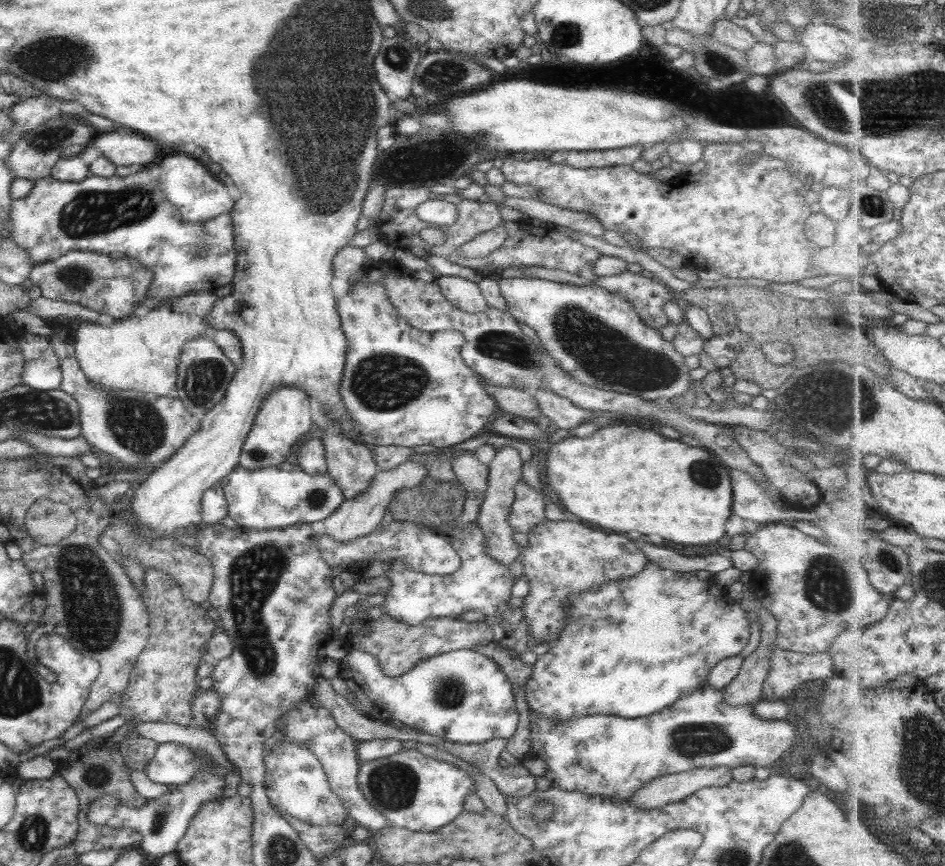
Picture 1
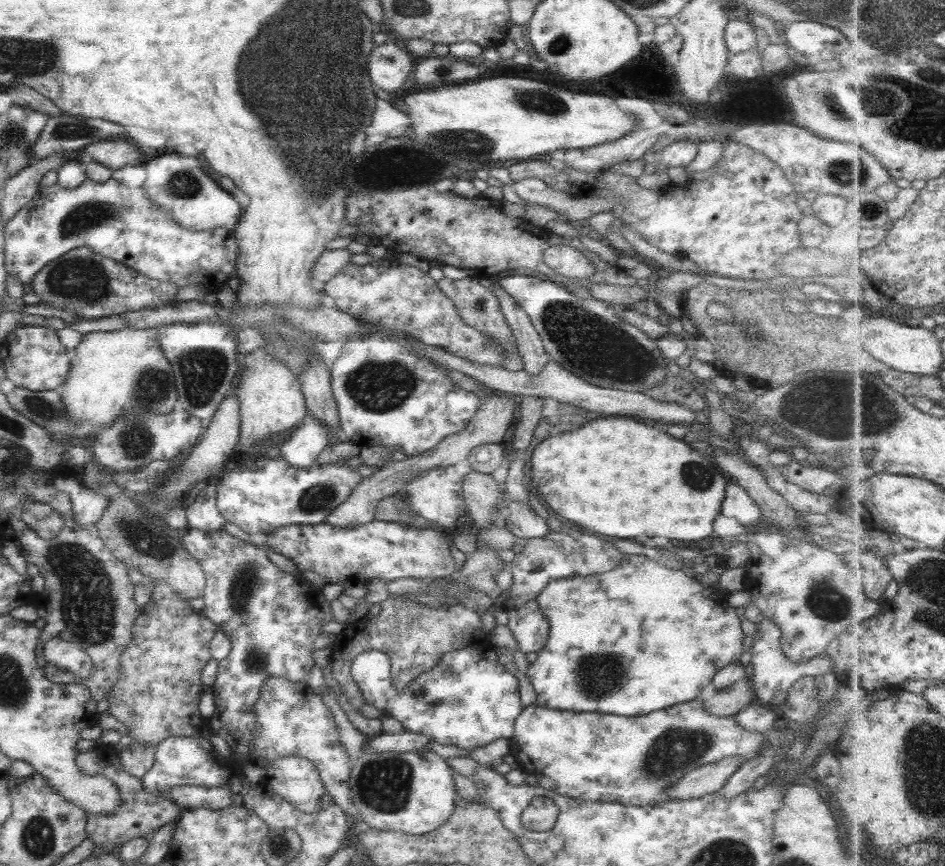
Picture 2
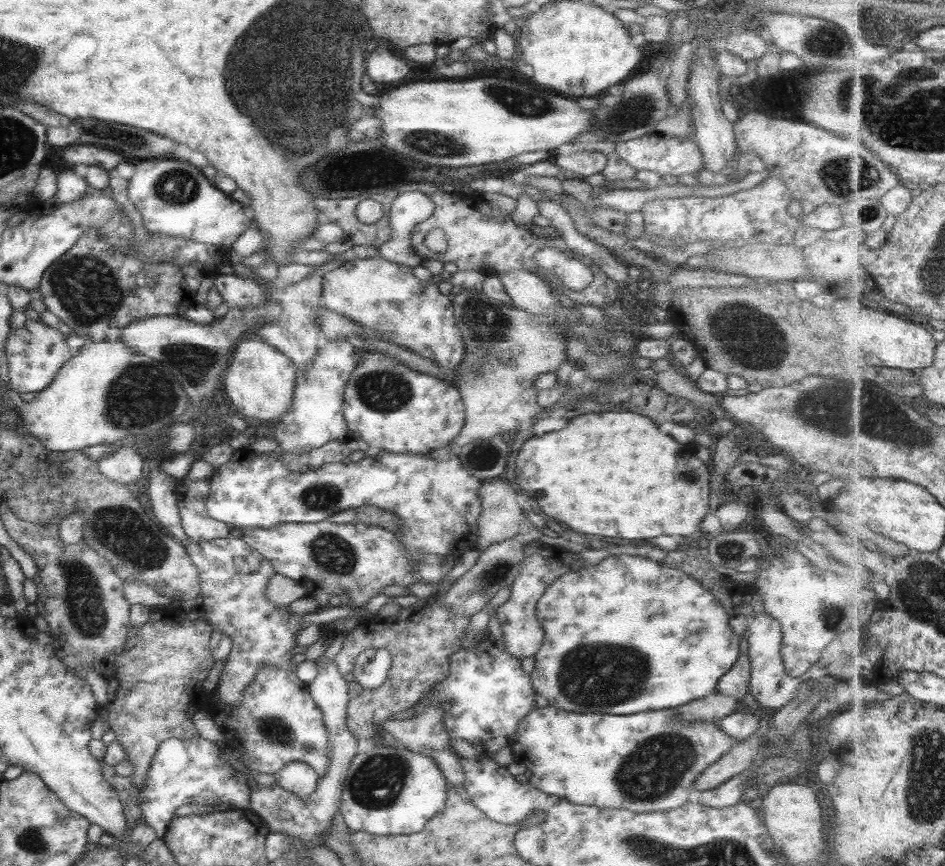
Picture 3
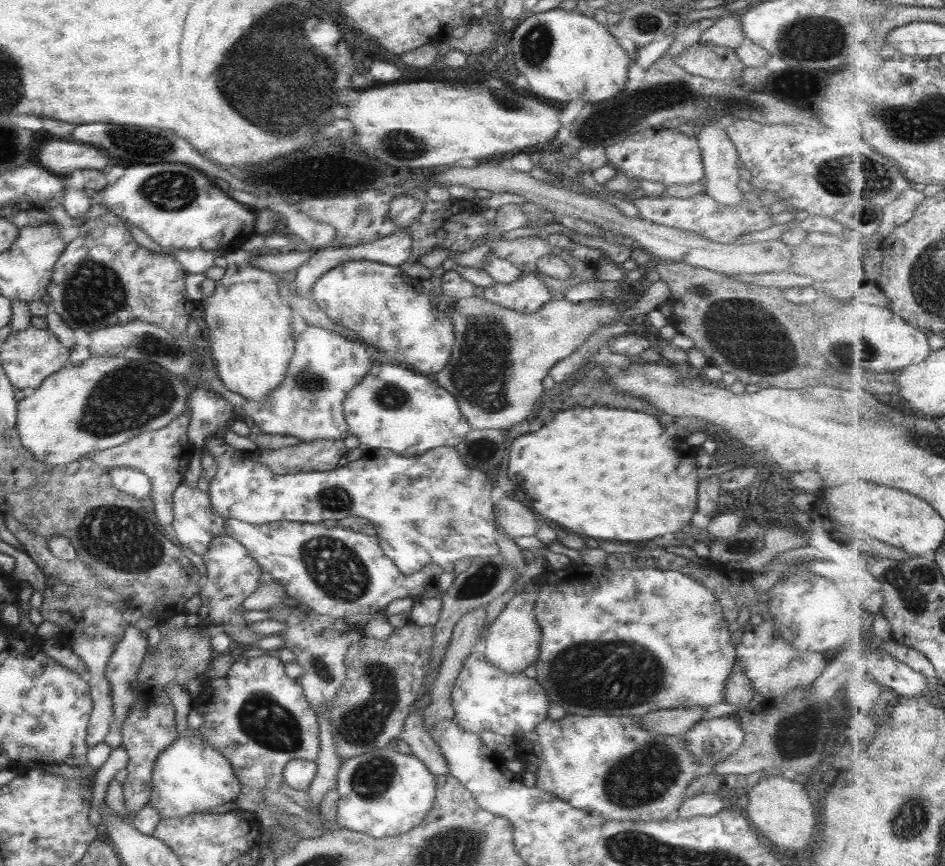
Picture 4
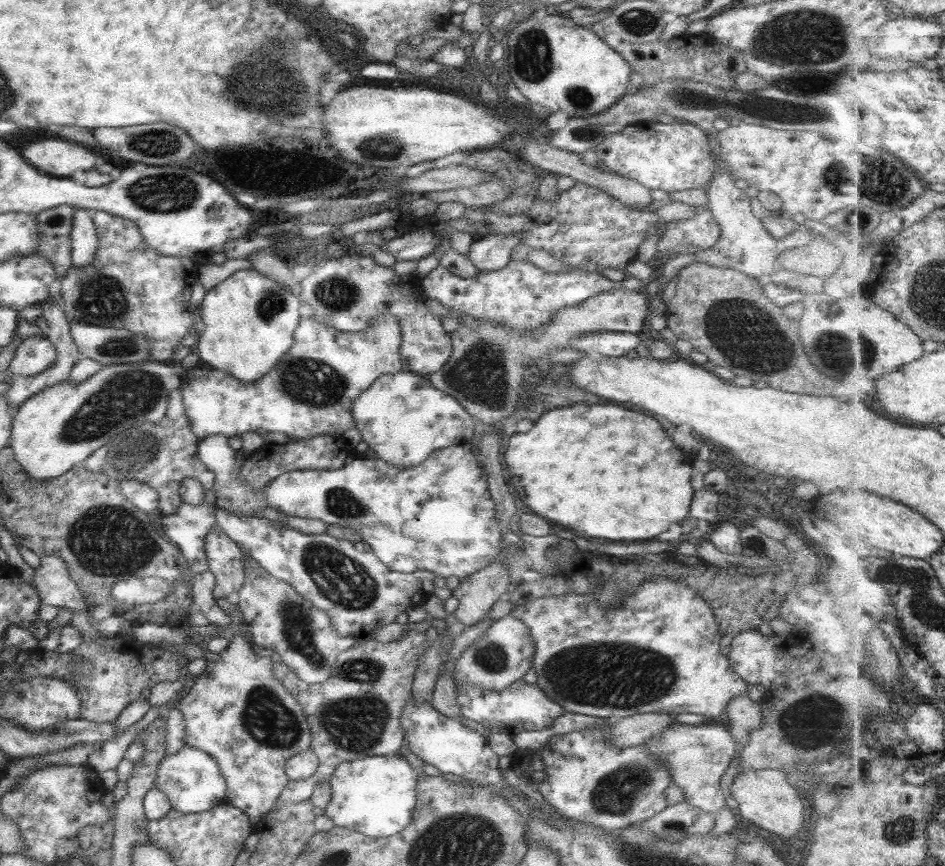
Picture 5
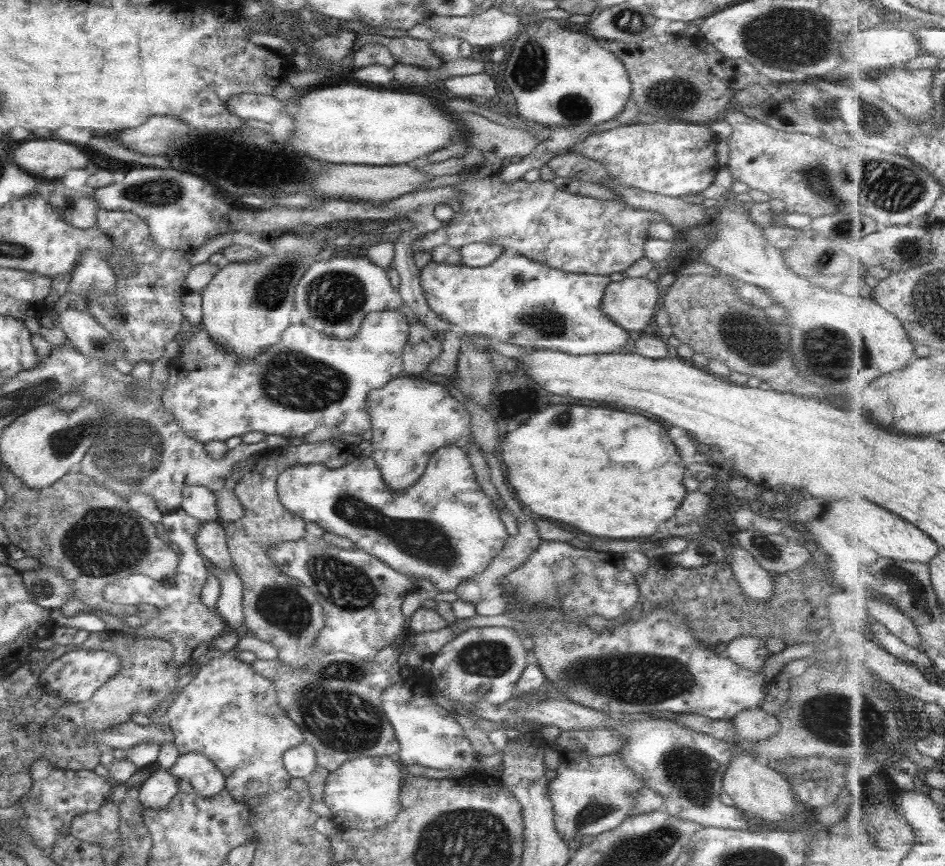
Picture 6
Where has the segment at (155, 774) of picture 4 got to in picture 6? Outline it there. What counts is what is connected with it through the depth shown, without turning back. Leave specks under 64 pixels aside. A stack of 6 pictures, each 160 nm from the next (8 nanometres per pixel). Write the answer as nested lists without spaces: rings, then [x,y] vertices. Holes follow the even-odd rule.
[[[181,754],[167,769],[177,781],[179,792],[209,798],[224,789],[224,776],[220,770],[202,754]]]

